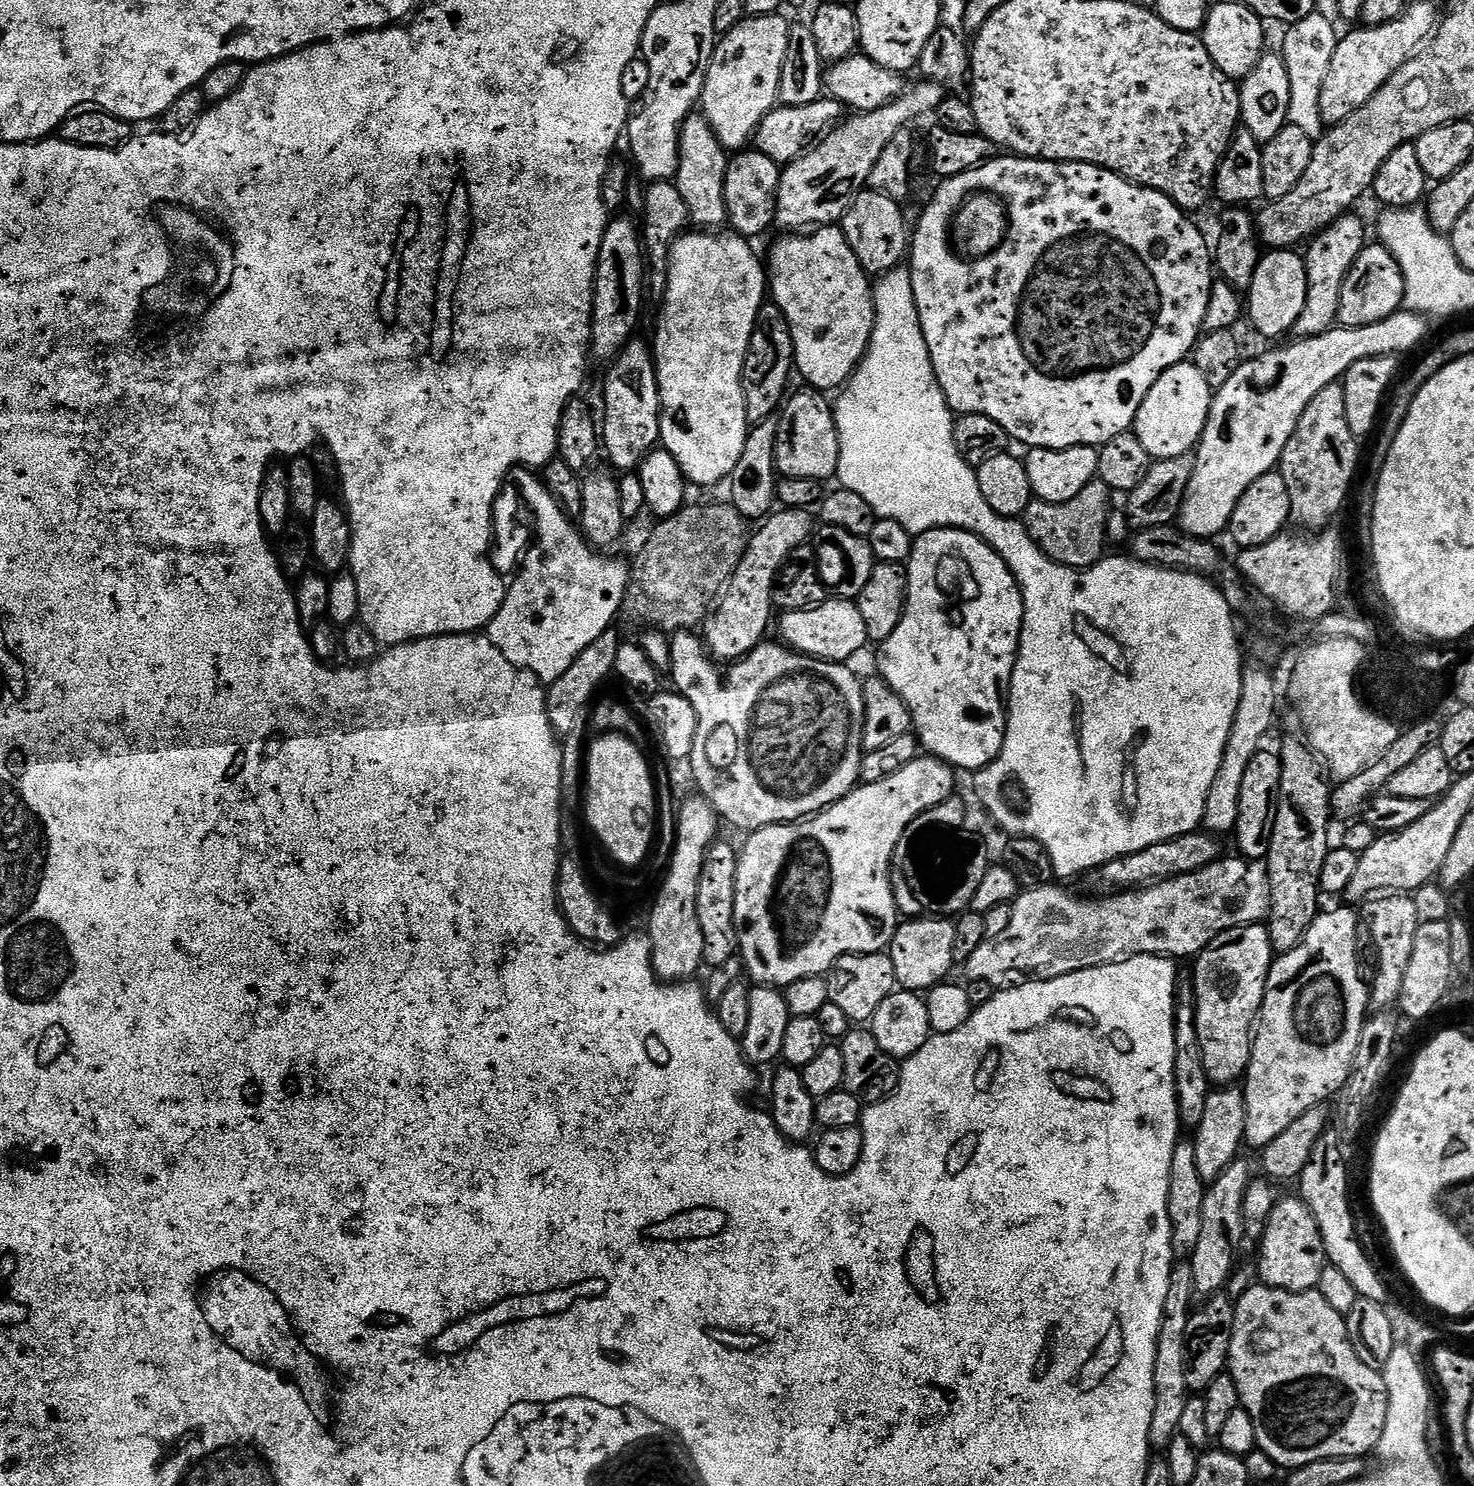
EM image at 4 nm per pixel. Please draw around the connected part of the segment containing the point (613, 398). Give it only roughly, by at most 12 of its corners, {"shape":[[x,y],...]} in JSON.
{"shape":[[633,338],[604,378],[602,452],[631,472],[660,444],[654,353]]}

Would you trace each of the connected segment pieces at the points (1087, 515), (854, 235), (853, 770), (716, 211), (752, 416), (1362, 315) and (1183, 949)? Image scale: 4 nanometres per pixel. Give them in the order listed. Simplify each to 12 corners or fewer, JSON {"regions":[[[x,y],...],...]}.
{"regions":[[[1112,489],[1033,499],[1022,519],[1051,560],[1083,570],[1106,555]],[[859,192],[842,221],[865,272],[905,263],[901,201]],[[695,631],[671,687],[725,825],[799,822],[860,784],[864,685],[761,642],[724,677]],[[703,114],[680,127],[676,188],[693,225],[728,219],[730,156]],[[761,304],[742,377],[749,421],[777,415],[795,359],[790,326]],[[1379,242],[1358,254],[1336,319],[1370,326],[1401,311],[1404,275]],[[1239,854],[1083,900],[1021,891],[968,956],[1003,990],[1130,956],[1195,958],[1268,914]]]}

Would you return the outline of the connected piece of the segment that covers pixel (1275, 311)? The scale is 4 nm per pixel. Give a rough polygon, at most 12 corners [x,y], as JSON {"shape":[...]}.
{"shape":[[1296,250],[1261,255],[1246,316],[1264,336],[1295,329],[1308,265]]}

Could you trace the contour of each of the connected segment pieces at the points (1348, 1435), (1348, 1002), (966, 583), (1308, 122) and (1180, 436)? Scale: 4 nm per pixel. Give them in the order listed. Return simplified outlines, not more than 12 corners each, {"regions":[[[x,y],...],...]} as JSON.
{"regions":[[[1318,1290],[1239,1293],[1226,1372],[1284,1470],[1375,1453],[1386,1382]],[[1321,911],[1268,972],[1242,1077],[1262,1150],[1350,1074],[1370,988]],[[963,528],[913,539],[875,671],[927,755],[998,758],[1024,599]],[[1323,11],[1287,25],[1288,123],[1313,142],[1338,43]],[[1176,364],[1134,425],[1153,461],[1195,449],[1214,389]]]}

